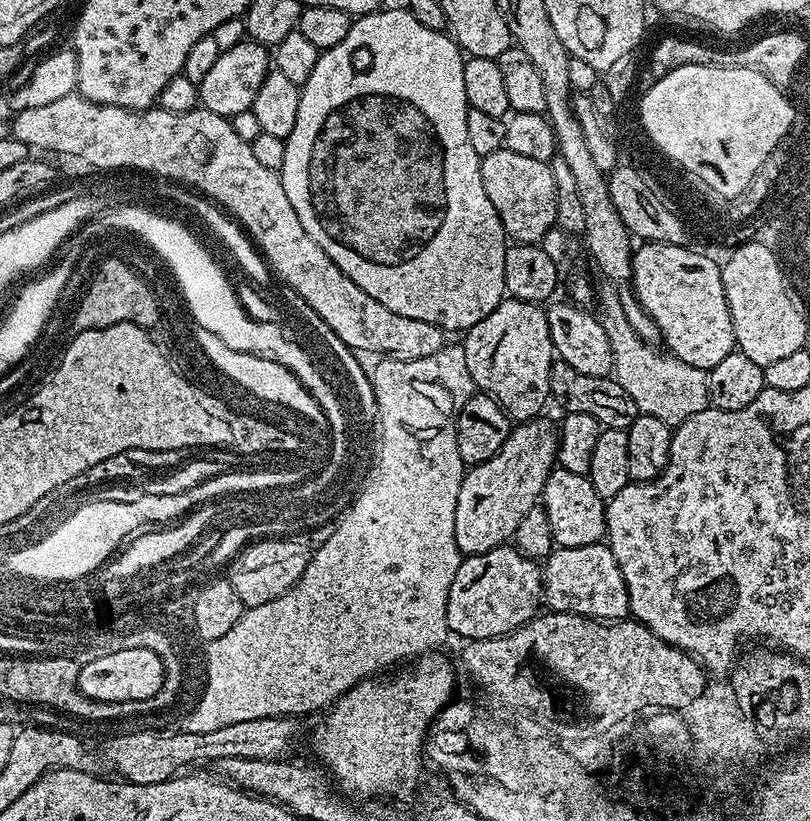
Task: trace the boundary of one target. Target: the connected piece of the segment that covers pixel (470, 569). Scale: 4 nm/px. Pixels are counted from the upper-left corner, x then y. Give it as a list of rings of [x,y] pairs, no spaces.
[[[501,546],[482,554],[464,556],[458,566],[458,574],[454,574],[454,582],[450,582],[450,598],[446,598],[448,631],[453,637],[464,636],[465,641],[509,636],[538,615],[543,599],[544,574],[541,565],[535,559],[524,556],[517,547]]]

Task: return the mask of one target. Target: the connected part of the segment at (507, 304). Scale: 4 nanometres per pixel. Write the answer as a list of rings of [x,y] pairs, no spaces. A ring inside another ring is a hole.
[[[505,298],[482,322],[463,333],[462,347],[466,354],[466,367],[470,370],[473,385],[487,396],[493,396],[504,408],[509,420],[523,422],[541,415],[544,403],[550,400],[550,370],[554,363],[554,349],[550,338],[548,313],[541,305]]]

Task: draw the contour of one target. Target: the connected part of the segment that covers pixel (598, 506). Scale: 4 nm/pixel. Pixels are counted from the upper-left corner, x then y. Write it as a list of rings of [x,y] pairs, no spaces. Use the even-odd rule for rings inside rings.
[[[559,466],[553,468],[552,473],[546,478],[542,507],[550,522],[552,542],[556,548],[590,546],[605,539],[608,531],[604,513],[606,501],[598,494],[598,490],[594,490],[587,476],[570,474],[570,470]]]

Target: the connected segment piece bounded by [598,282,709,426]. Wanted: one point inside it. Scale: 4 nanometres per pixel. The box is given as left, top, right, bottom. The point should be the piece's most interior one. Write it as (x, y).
(664, 387)

